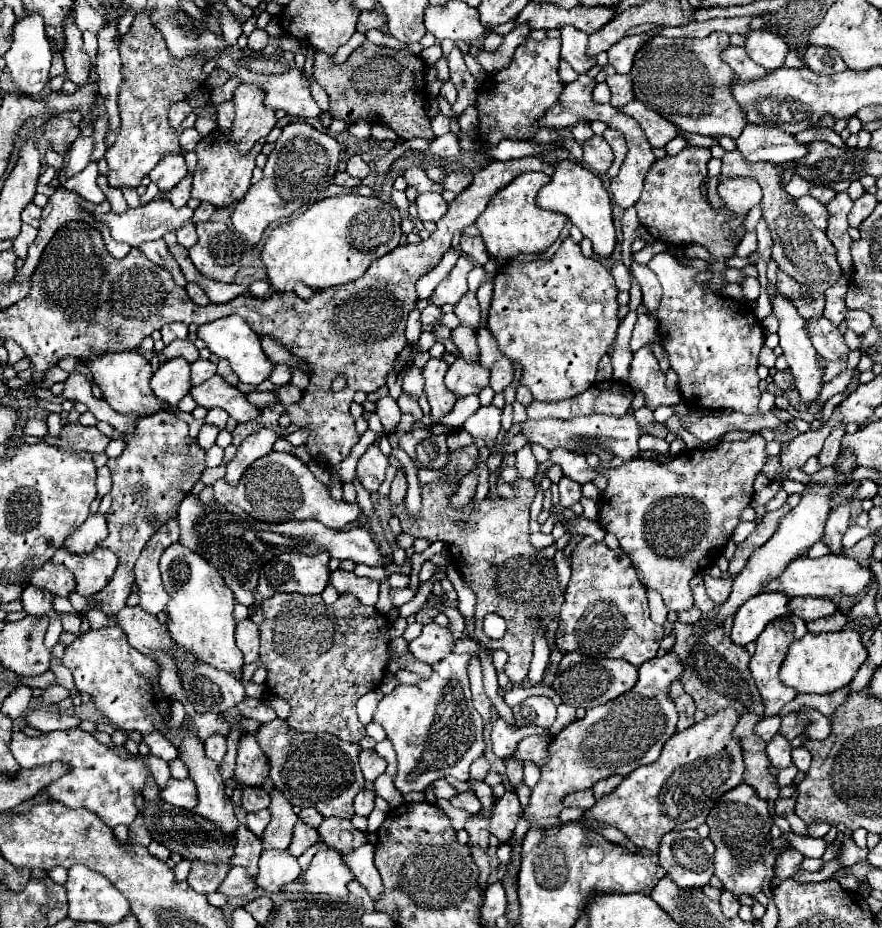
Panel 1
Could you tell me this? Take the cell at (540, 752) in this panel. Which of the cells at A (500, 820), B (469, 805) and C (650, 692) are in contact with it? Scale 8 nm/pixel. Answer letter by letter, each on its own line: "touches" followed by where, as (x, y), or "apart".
A: apart
B: apart
C: touches (547, 753)

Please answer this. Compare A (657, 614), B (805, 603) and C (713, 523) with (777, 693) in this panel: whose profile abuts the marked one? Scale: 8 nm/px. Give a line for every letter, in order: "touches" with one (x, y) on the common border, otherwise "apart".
A: apart
B: touches (798, 616)
C: apart

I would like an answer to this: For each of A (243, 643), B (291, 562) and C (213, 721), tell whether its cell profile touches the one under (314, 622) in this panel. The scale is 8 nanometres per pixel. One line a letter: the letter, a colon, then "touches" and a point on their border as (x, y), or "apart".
A: touches (259, 642)
B: touches (292, 593)
C: apart

